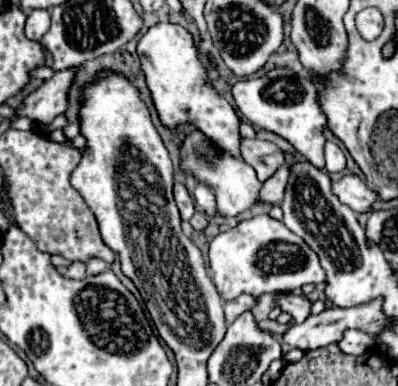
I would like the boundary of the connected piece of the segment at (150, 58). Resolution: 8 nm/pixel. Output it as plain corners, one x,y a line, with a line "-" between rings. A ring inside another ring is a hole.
158,23
140,39
138,55
160,121
170,129
176,129
180,123
192,123
202,129
202,133
206,133
218,149
226,149
226,153
234,153
234,157
238,157
238,145
242,139
238,131
240,119
230,103
206,83
206,71
200,63
200,53
192,41
192,35
180,25

